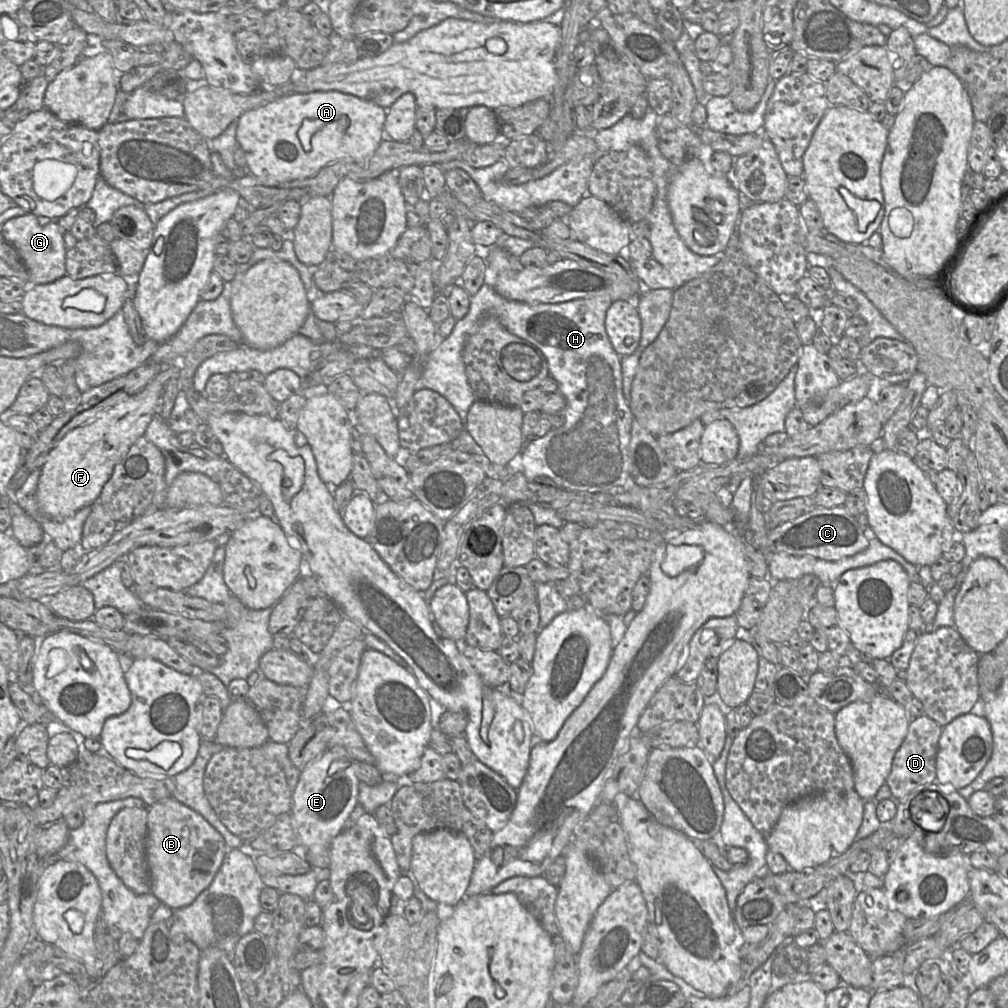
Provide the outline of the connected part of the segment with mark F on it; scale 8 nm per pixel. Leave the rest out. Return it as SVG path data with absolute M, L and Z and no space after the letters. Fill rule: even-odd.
M155 377L137 394L103 411L91 421L68 432L51 450L40 468L36 499L40 511L55 520L90 507L100 496L114 467L132 444L144 435L155 414L159 414L162 384Z

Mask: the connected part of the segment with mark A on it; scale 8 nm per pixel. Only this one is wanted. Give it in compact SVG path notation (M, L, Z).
M317 91L282 96L265 106L244 112L237 120L236 140L245 154L246 172L250 172L260 184L276 186L315 176L320 169L336 160L368 163L382 141L385 112L381 106L353 95Z

